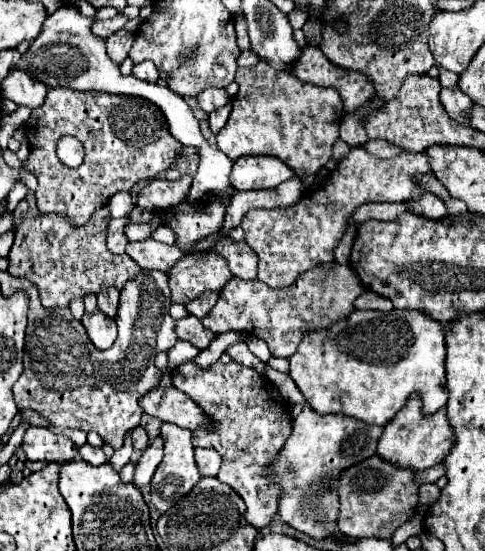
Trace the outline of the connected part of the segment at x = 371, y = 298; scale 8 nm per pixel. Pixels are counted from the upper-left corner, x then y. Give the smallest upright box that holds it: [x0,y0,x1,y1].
[356,291,392,311]

